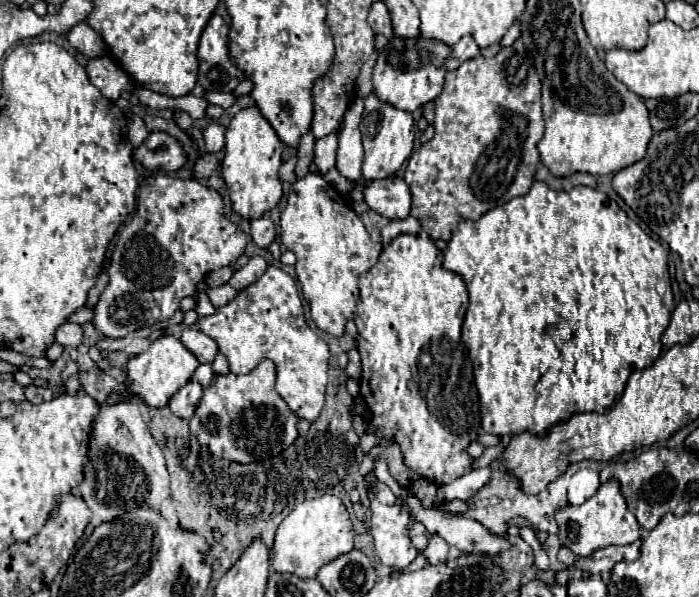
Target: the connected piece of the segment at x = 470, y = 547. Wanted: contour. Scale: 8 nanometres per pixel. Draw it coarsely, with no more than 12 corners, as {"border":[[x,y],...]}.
{"border":[[408,490],[410,516],[462,552],[500,554],[510,542],[476,520],[424,508]]}

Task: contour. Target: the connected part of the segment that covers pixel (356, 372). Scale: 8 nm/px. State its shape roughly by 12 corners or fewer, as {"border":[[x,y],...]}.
{"border":[[352,348],[348,352],[348,378],[358,380],[362,374],[360,354]]}

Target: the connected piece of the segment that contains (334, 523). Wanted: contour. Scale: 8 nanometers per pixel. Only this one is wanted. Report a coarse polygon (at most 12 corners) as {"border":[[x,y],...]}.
{"border":[[338,496],[298,504],[278,526],[276,572],[302,580],[354,548]]}

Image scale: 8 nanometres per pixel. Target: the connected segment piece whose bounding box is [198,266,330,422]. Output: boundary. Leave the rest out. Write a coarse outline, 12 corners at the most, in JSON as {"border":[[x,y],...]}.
{"border":[[270,266],[198,328],[234,374],[262,358],[296,416],[320,416],[328,344]]}

